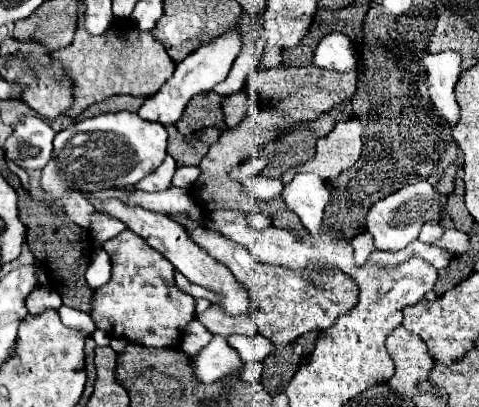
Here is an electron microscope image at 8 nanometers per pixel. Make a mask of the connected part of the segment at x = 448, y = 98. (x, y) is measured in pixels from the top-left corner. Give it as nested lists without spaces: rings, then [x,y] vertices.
[[[453,50],[427,54],[419,60],[419,66],[427,72],[427,86],[433,109],[438,114],[443,114],[447,122],[453,122],[453,118],[459,114],[453,88],[461,74],[461,54]]]

